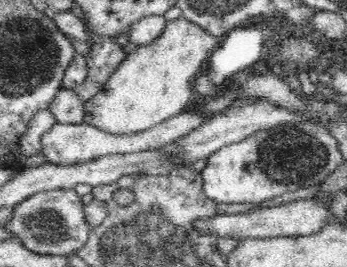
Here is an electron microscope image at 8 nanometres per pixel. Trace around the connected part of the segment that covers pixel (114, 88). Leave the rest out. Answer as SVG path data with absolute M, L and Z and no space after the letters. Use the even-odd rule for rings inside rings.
M184 16L168 21L164 32L154 42L138 45L130 52L104 91L84 105L85 124L104 133L132 135L191 110L198 101L204 100L195 90L195 82L201 75L209 74L212 52L220 46L216 35Z

